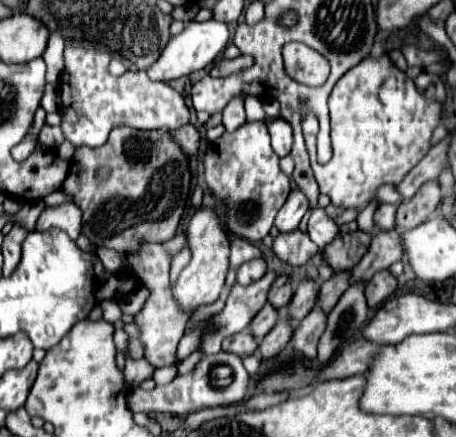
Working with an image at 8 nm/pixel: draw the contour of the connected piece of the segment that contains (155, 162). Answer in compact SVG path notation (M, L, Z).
M121 125L121 127L115 127L109 133L109 139L107 139L105 145L101 145L97 149L79 147L75 151L75 155L71 159L69 175L67 175L61 191L67 193L73 199L73 203L83 211L83 235L87 235L95 247L107 247L107 249L119 251L123 255L131 255L131 253L137 253L141 249L141 245L145 245L145 243L165 243L165 241L169 241L169 239L175 237L179 219L181 219L183 209L185 209L185 201L187 201L187 195L189 195L189 163L187 163L185 153L181 151L181 147L177 147L177 143L173 143L169 139L169 133L165 133L165 131L137 131L133 127Z

